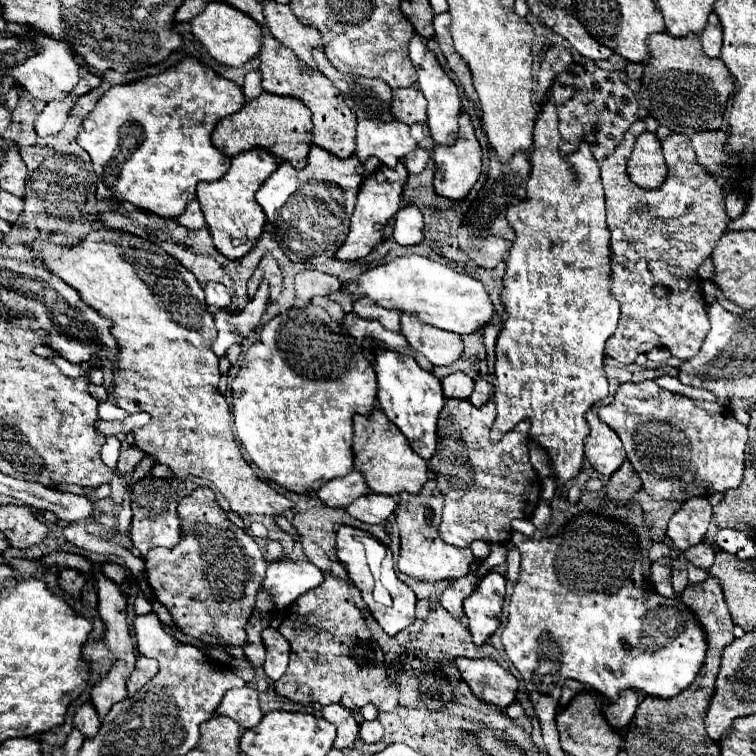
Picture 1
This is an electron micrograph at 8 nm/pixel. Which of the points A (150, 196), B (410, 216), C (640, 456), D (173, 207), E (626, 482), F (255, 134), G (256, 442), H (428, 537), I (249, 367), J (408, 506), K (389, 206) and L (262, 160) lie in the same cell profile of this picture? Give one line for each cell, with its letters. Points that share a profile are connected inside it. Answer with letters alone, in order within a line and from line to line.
A D
B
C
E
F
G I
H J
K
L

